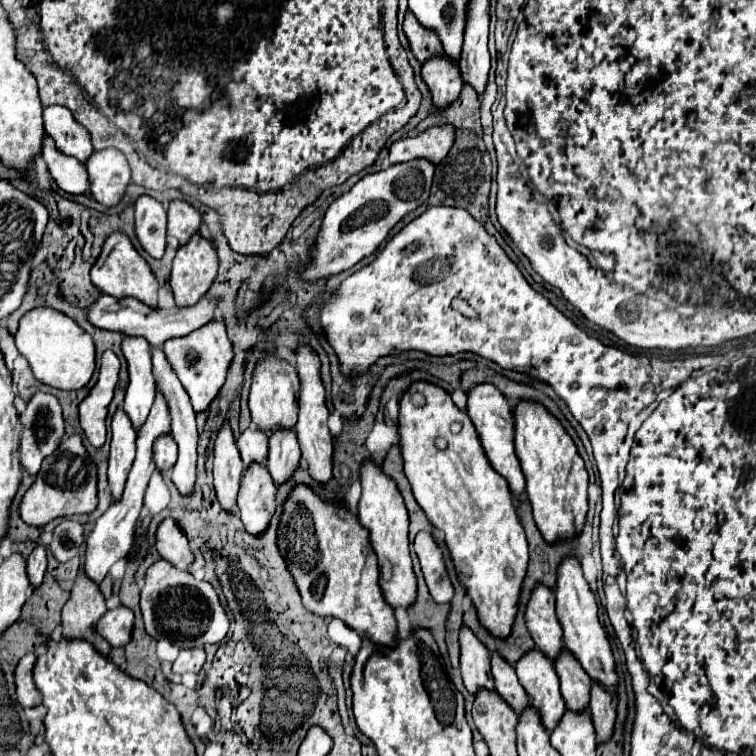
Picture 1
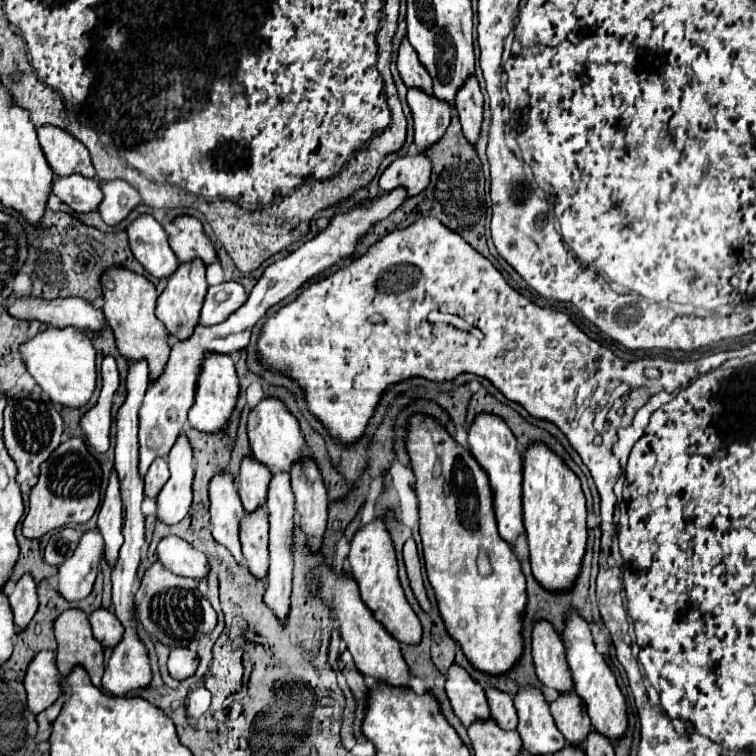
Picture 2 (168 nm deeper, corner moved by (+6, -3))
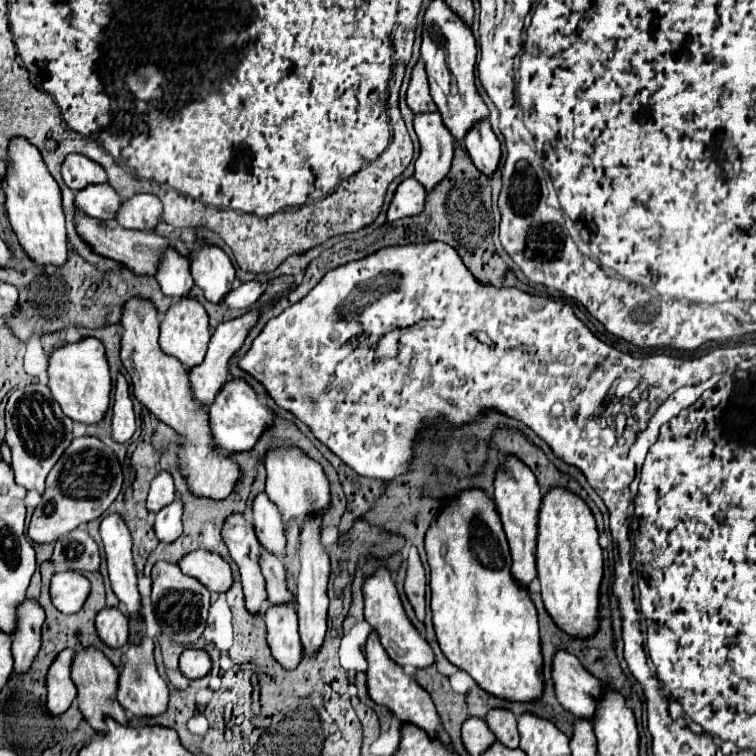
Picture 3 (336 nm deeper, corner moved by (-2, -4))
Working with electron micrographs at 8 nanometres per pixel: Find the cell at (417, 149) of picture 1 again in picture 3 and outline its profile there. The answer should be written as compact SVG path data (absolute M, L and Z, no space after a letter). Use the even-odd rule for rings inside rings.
M412 177L406 179L394 193L394 199L388 207L386 221L394 223L404 217L420 215L424 209L424 201L426 201L426 191L422 189L422 185Z

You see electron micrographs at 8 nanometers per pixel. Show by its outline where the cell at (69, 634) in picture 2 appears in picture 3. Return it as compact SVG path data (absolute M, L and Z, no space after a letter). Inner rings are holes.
M94 647L78 653L76 659L74 659L74 663L72 663L72 681L78 687L78 697L76 697L78 699L78 707L80 707L82 715L84 715L84 719L90 723L90 727L94 731L98 731L98 733L100 731L106 733L104 719L108 719L108 717L112 717L118 723L128 725L128 715L120 707L120 703L116 701L118 677L120 677L120 673L116 671L116 667L108 661L108 657L102 651L98 651Z

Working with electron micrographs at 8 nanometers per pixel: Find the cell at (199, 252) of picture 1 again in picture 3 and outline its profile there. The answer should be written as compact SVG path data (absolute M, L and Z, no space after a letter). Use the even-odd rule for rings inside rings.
M192 297L180 299L162 317L162 323L160 323L160 349L166 355L176 357L184 365L186 371L190 371L192 367L202 363L202 359L206 355L206 349L208 349L208 341L210 341L208 313L204 311L204 307L196 299L192 299Z

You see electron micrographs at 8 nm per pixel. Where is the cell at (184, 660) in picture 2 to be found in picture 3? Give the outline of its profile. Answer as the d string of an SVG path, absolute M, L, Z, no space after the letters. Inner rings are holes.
M186 649L180 655L180 671L188 679L202 679L212 669L212 661L204 649Z

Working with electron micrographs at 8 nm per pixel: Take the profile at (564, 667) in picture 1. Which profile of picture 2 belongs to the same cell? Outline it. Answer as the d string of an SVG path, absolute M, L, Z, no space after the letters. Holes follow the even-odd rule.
M576 692L560 694L550 704L550 712L554 716L558 730L564 734L564 738L570 744L582 744L586 734L592 730L590 716L586 714L584 704L582 704L582 700L578 698Z

